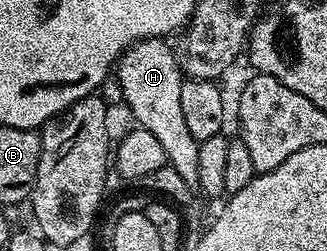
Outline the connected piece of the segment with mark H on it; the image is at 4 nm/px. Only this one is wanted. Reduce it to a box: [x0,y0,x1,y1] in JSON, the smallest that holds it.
[116,37,200,187]

